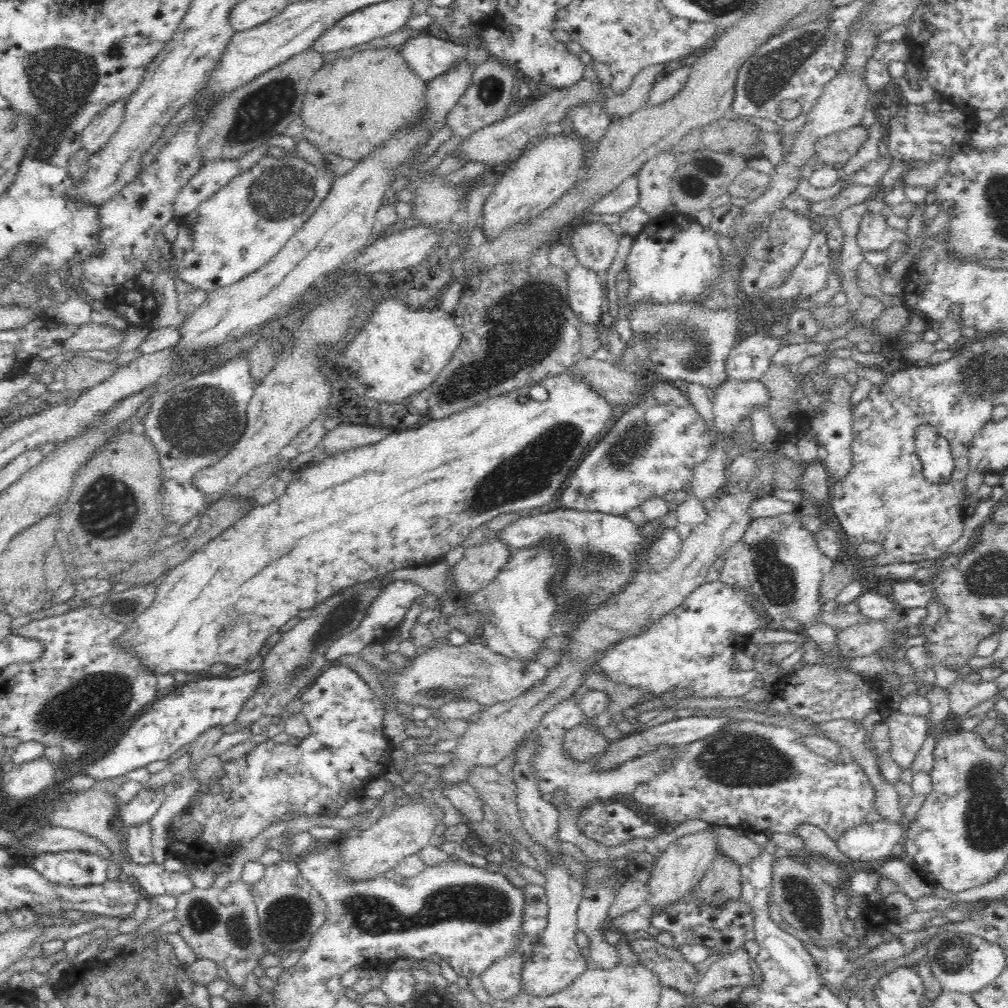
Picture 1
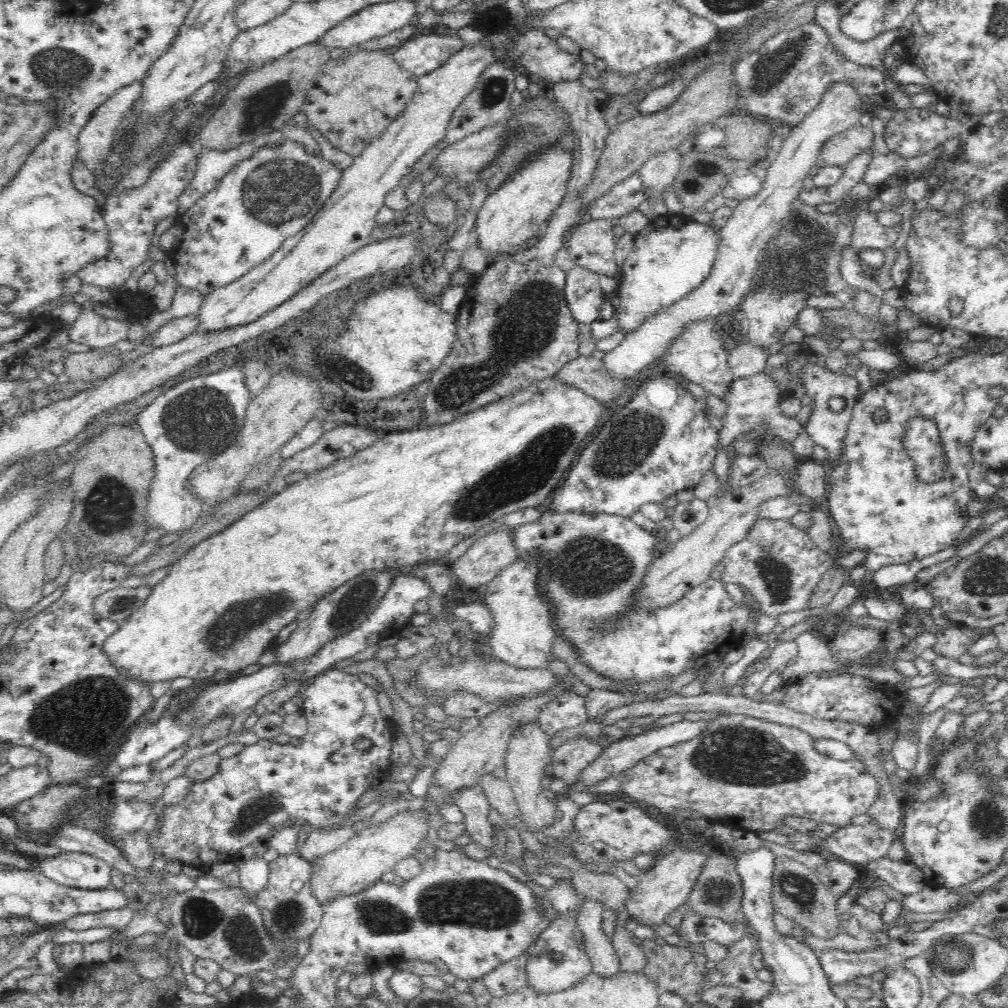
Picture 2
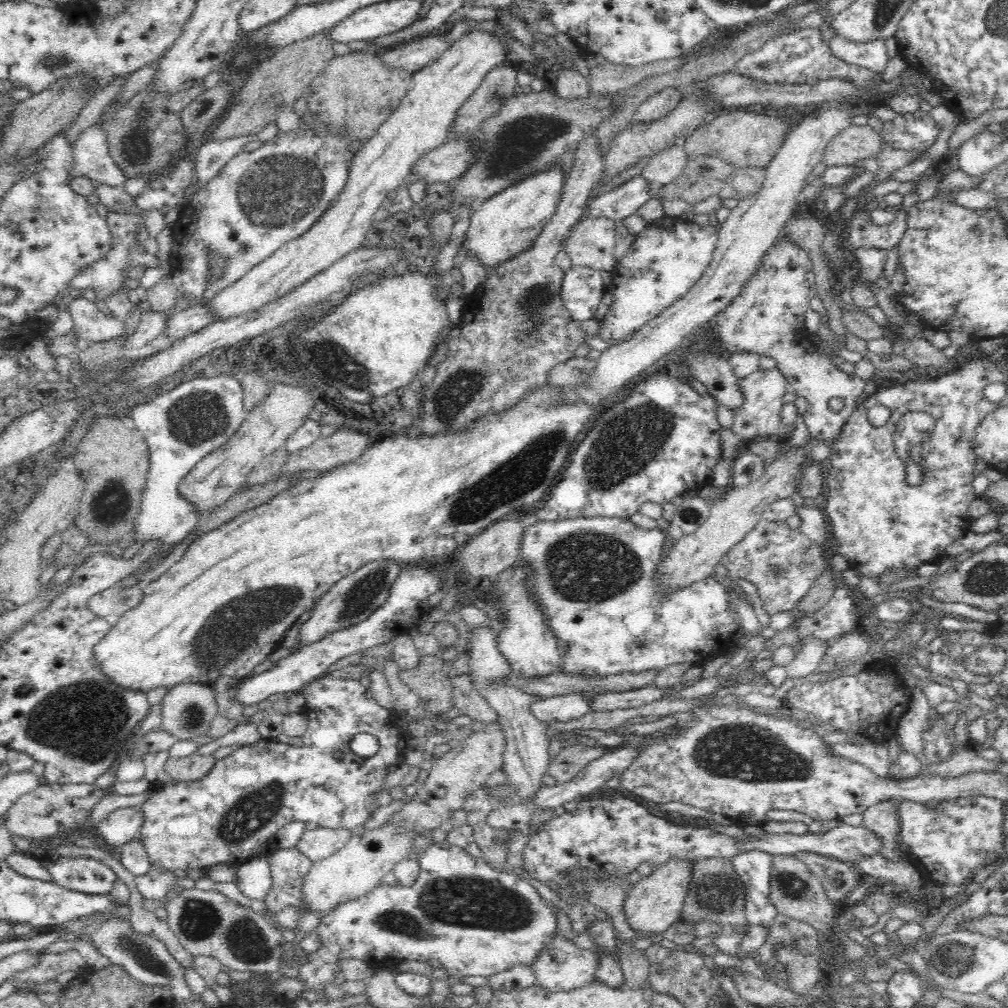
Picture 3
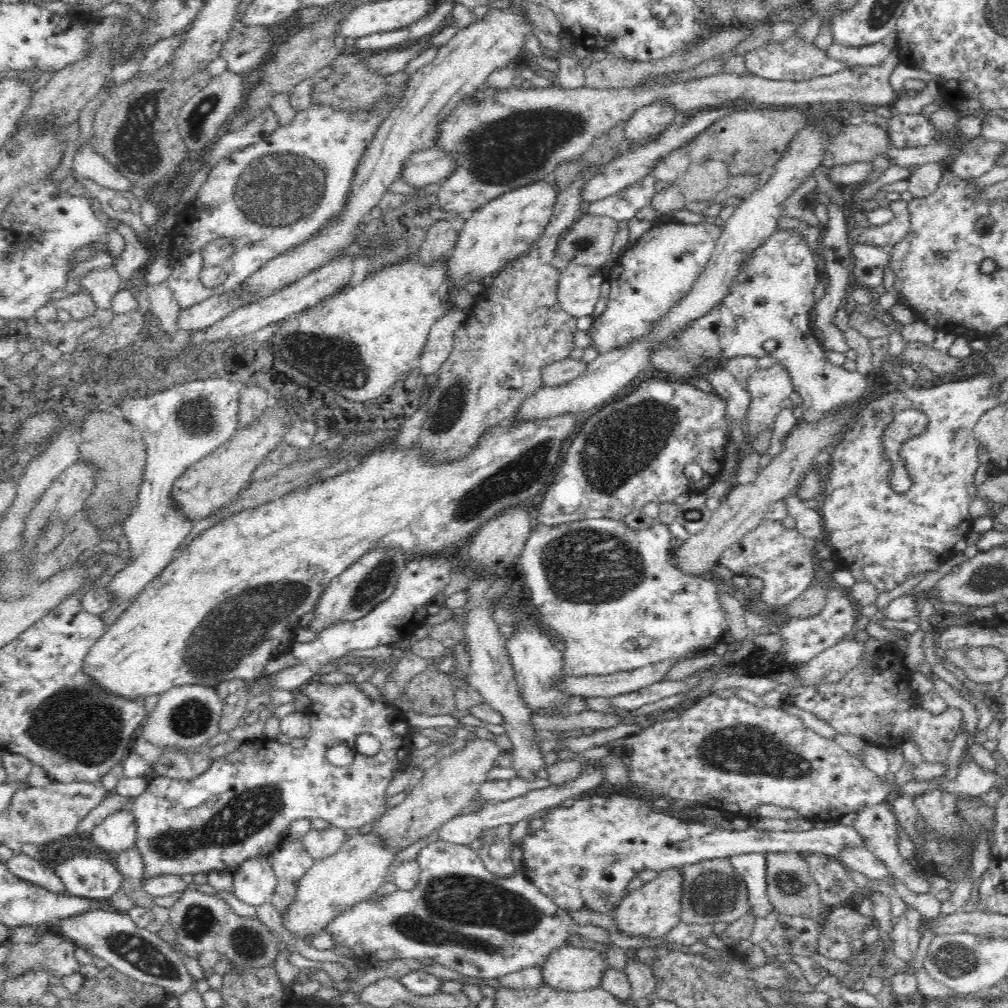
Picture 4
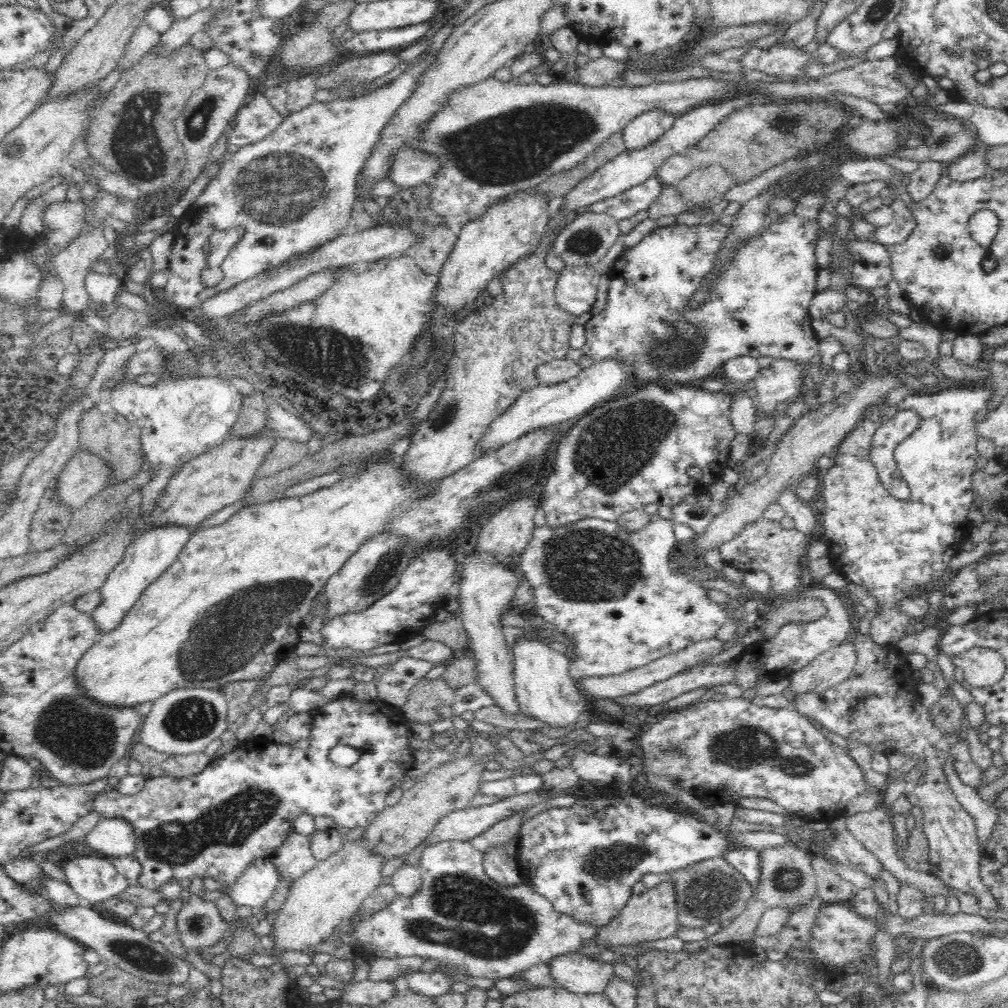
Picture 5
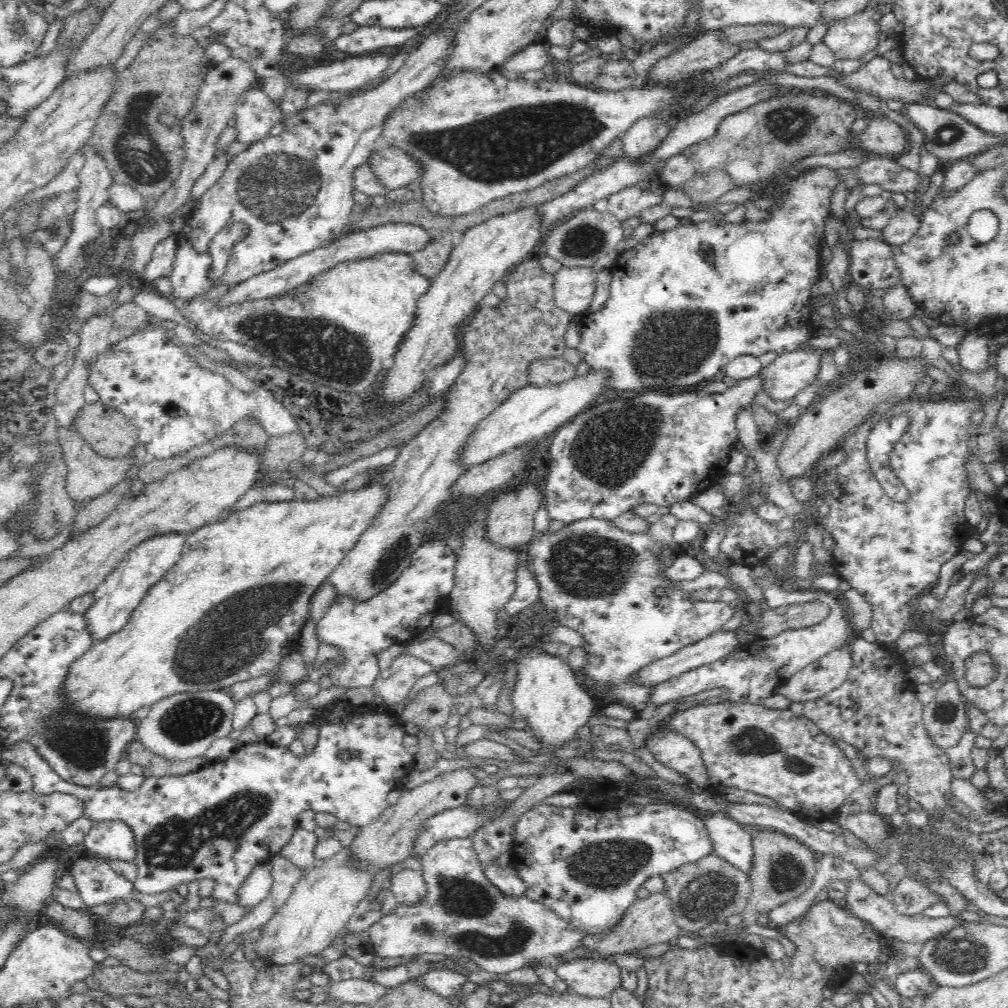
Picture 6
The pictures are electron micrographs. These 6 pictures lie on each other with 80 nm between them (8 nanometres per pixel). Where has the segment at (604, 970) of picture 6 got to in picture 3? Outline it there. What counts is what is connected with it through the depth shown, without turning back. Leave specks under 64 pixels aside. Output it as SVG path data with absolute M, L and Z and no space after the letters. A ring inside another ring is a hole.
M554 933L549 941L545 942L542 950L530 964L537 985L550 992L567 991L583 987L592 979L596 979L595 968L598 968L597 955L590 949L580 949L572 941L568 941L562 934Z

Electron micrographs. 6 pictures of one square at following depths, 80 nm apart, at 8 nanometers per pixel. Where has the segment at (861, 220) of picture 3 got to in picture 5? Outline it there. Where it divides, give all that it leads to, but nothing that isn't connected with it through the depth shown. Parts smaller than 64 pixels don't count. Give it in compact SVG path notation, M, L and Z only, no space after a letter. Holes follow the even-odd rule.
M899 198L892 202L895 218L886 226L880 227L869 239L885 246L904 242L916 226L914 215L909 207Z

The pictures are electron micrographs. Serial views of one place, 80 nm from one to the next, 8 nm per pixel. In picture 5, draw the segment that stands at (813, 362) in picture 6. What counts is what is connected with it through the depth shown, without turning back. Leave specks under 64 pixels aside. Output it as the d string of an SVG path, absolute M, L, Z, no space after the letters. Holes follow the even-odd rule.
M774 359L767 368L762 368L753 378L756 411L764 415L772 415L778 403L790 401L791 397L800 395L803 364L793 360Z

